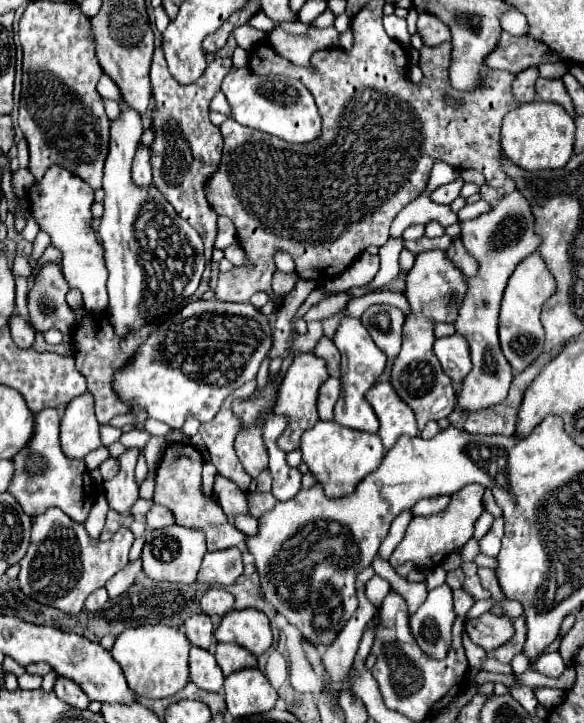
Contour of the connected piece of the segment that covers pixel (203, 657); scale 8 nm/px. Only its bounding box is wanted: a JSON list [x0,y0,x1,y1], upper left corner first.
[190,646,224,692]

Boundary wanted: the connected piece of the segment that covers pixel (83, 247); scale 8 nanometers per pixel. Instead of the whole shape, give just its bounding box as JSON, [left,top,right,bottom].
[28,166,108,314]

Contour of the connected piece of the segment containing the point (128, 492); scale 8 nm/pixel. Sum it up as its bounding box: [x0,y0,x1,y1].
[104,448,140,514]

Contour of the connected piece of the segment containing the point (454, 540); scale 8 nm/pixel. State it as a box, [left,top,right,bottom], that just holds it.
[390,484,484,568]

